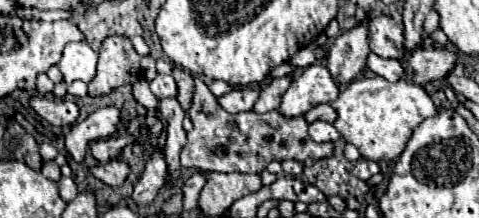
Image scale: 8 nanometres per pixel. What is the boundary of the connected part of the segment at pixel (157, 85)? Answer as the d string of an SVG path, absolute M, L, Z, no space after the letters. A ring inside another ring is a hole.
M156 75L156 79L150 81L150 91L152 91L158 99L176 97L176 93L178 93L176 81L174 81L172 75Z

